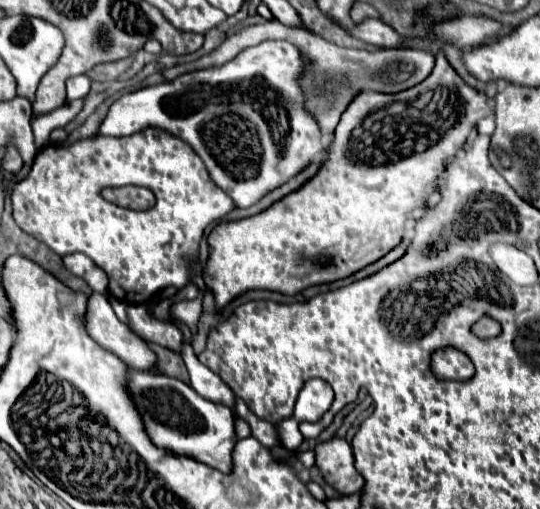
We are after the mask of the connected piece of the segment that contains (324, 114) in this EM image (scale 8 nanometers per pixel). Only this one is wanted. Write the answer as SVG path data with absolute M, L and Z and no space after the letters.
M268 20L264 24L256 24L256 26L248 26L242 28L240 32L228 36L216 50L212 50L210 54L198 58L196 62L186 62L186 64L178 64L172 68L162 70L160 74L166 80L174 80L180 74L186 72L194 72L194 70L202 70L202 68L212 68L212 66L220 66L224 62L230 62L238 52L242 52L246 46L254 46L260 44L264 40L288 40L294 42L304 58L310 58L308 64L310 68L306 70L306 74L302 76L302 88L306 90L306 98L310 102L308 110L314 114L314 118L318 118L320 130L326 136L328 134L328 124L330 128L334 128L340 122L340 114L346 110L346 106L350 104L350 100L364 88L368 90L376 90L376 92L386 92L386 94L396 94L402 90L408 90L416 84L420 84L434 68L434 54L430 50L422 50L422 48L408 48L408 50L378 50L378 52L368 52L368 50L352 50L352 48L340 48L332 42L322 40L320 36L304 30L304 28L294 28L294 26L284 26L282 22Z

